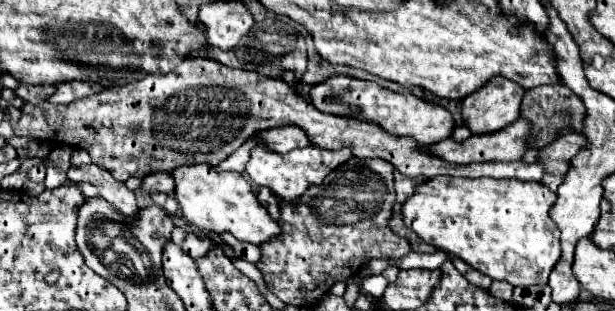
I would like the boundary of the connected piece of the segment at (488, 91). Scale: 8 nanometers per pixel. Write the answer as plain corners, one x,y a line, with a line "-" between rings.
503,78
491,80
479,92
463,100
463,122
471,134
493,134
521,114
521,100
525,90

